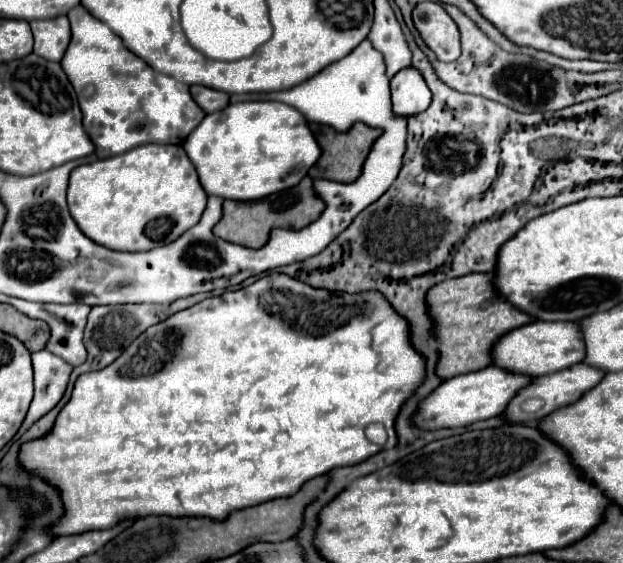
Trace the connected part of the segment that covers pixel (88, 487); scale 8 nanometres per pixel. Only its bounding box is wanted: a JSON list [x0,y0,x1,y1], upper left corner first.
[17,273,425,537]

